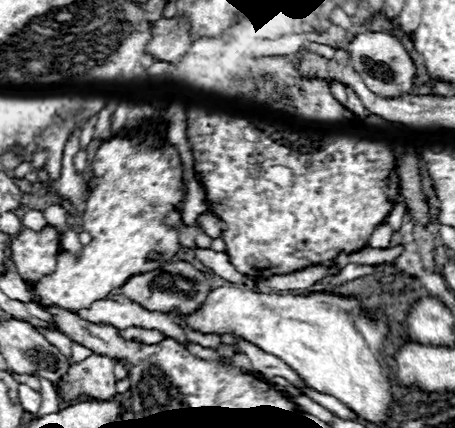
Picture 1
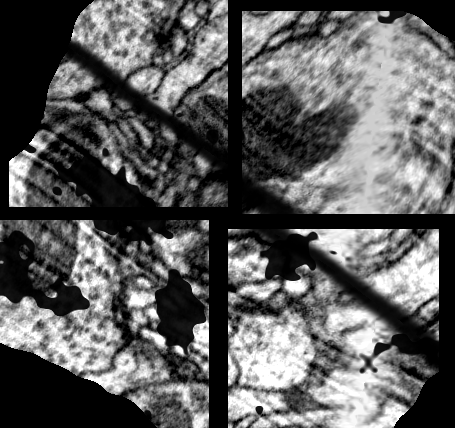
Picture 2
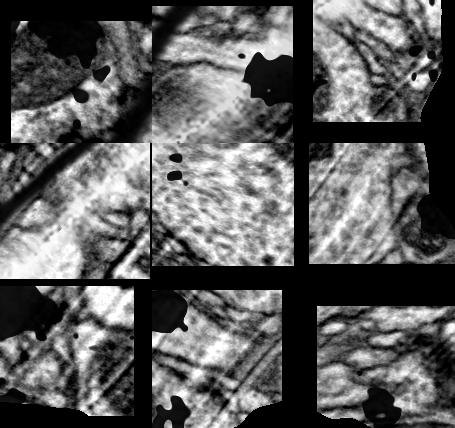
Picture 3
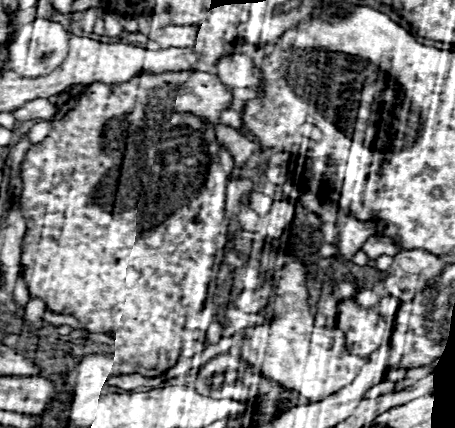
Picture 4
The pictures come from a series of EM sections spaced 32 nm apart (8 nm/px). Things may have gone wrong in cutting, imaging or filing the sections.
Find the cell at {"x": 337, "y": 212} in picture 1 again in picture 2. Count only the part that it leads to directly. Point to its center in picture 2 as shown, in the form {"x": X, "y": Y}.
{"x": 322, "y": 163}

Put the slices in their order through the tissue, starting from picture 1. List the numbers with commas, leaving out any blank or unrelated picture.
1, 4, 2, 3

